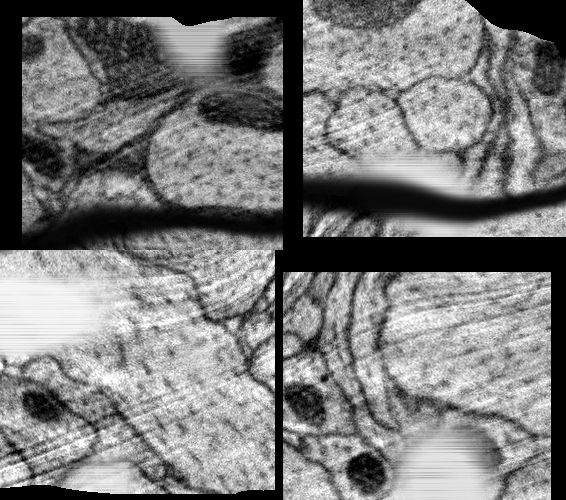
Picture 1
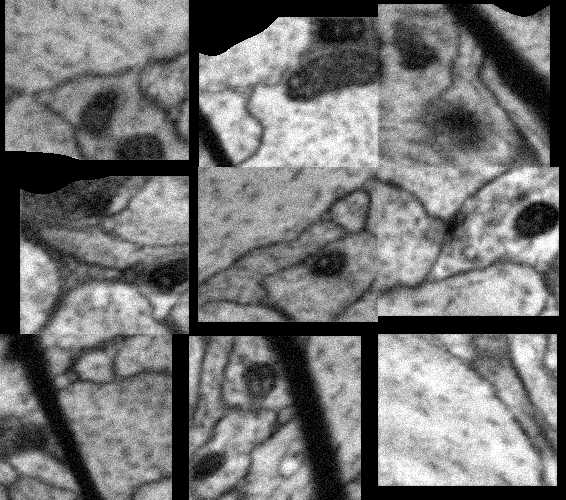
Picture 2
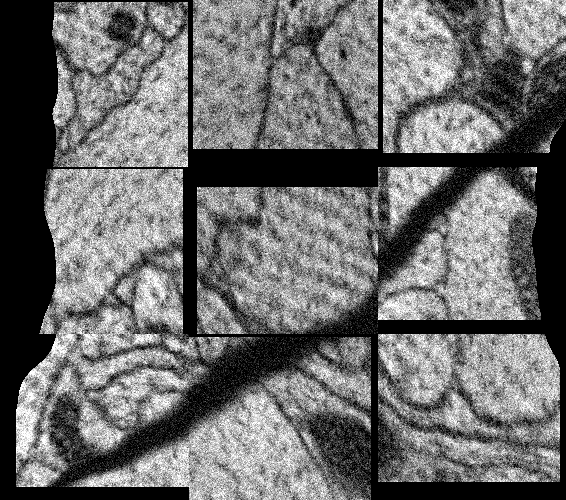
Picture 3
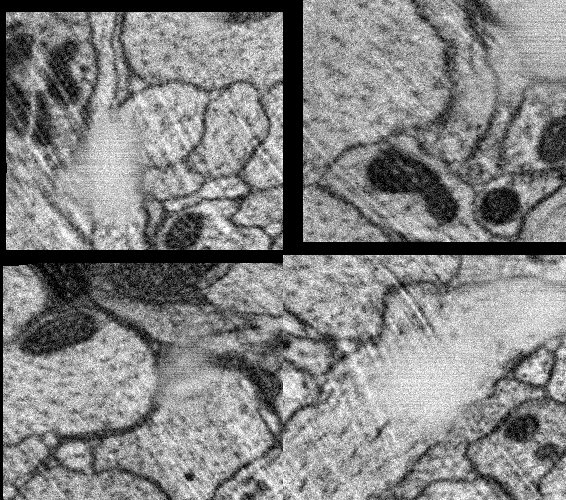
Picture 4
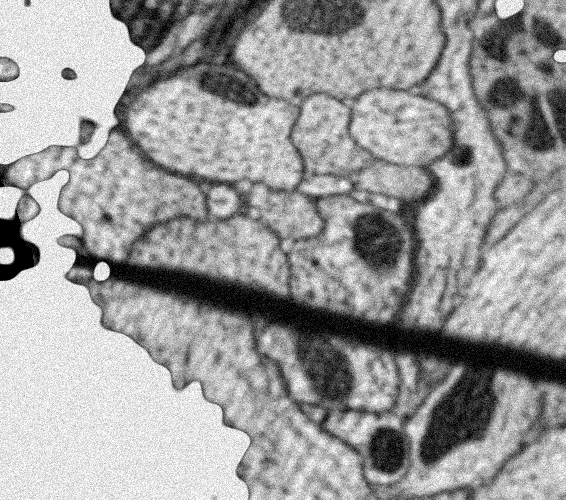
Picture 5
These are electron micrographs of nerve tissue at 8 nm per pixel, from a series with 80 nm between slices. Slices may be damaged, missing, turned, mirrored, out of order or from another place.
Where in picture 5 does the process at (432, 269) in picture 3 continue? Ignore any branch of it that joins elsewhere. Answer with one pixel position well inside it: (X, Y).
(320, 135)

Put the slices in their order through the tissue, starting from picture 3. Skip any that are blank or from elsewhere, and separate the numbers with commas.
3, 2, 1, 4, 5

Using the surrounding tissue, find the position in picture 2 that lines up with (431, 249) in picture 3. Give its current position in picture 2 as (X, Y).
(222, 104)

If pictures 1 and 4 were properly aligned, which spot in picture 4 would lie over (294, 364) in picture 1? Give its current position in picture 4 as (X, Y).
(565, 98)

